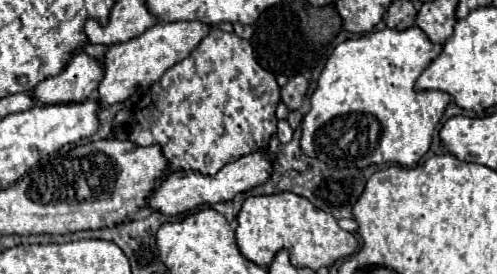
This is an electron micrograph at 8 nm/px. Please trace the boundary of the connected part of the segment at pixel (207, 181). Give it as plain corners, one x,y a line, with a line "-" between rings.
256,150
252,154
246,154
230,164
226,164
224,168
220,168
214,176
204,176
196,170
180,170
180,172
172,172
164,182
160,182
154,190
154,194
148,200
150,208
156,208
164,214
180,214
180,212
188,212
192,208
198,208
202,204
216,204
216,202
226,202
232,200
236,194
246,192
258,184
264,184
272,174
272,158
270,158
270,150

